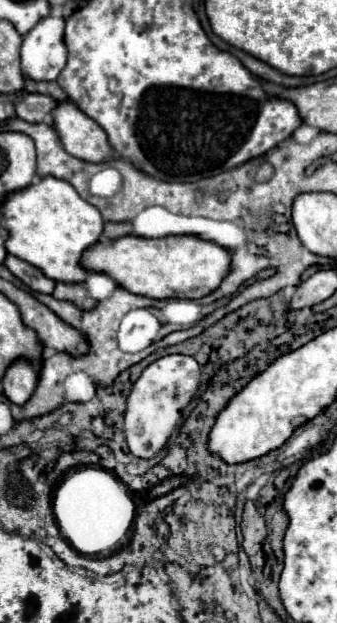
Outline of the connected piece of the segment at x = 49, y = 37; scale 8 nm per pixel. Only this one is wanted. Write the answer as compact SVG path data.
M63 17L41 19L25 37L21 47L21 69L35 81L55 81L65 67L67 47L63 41Z

